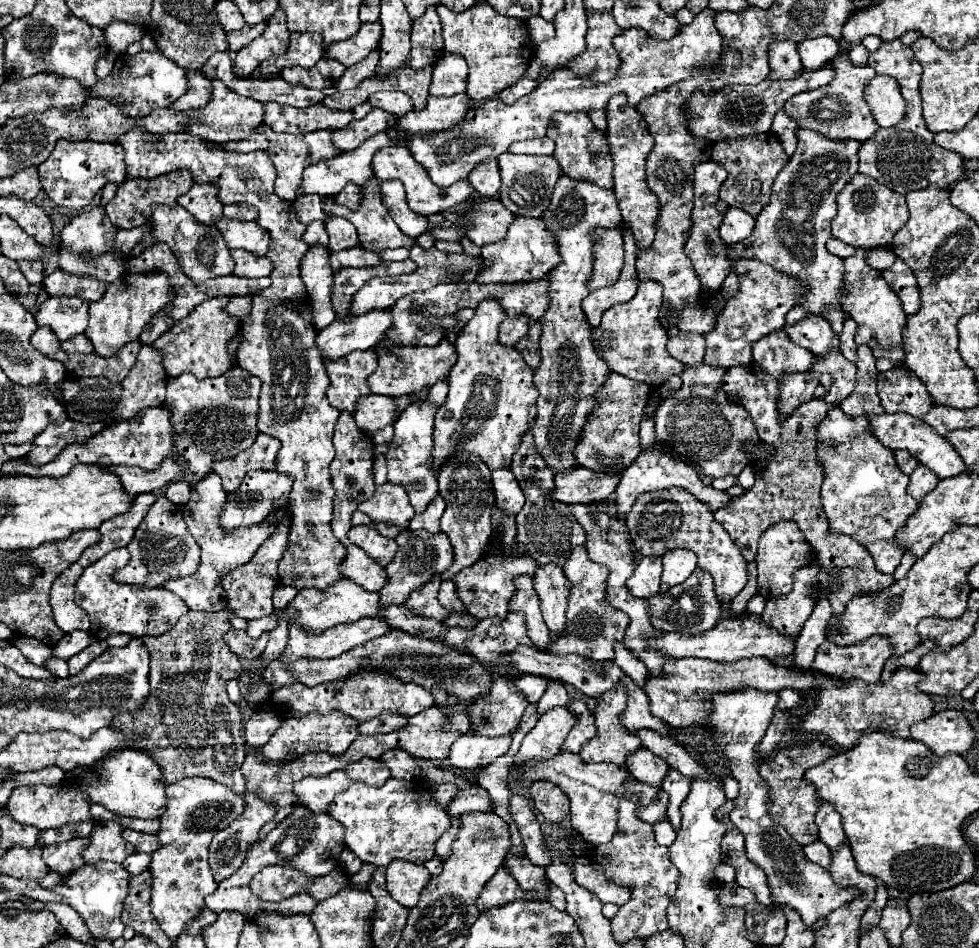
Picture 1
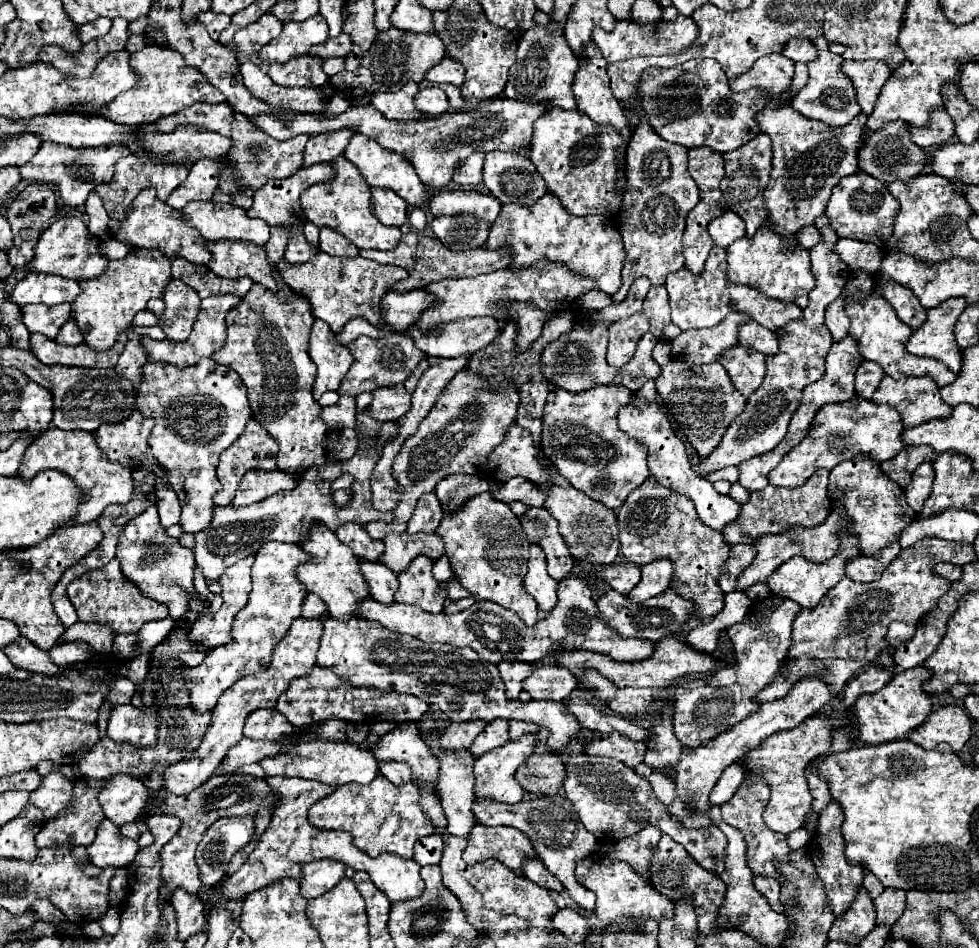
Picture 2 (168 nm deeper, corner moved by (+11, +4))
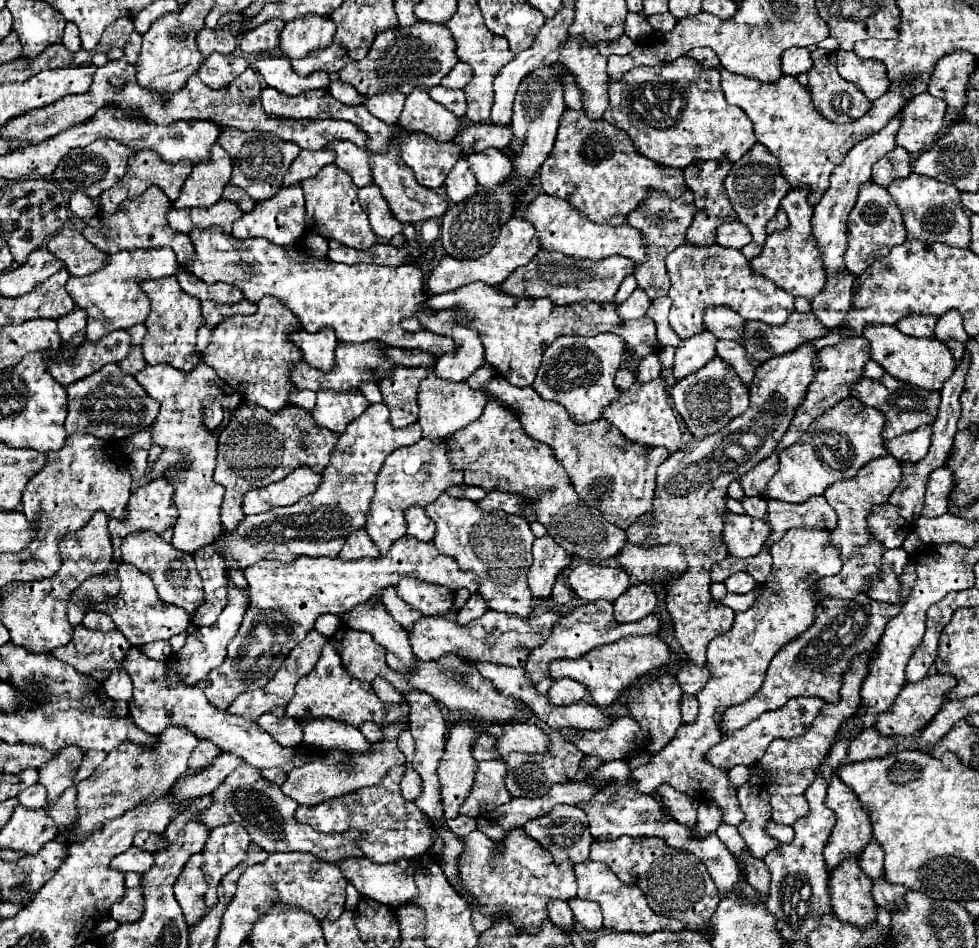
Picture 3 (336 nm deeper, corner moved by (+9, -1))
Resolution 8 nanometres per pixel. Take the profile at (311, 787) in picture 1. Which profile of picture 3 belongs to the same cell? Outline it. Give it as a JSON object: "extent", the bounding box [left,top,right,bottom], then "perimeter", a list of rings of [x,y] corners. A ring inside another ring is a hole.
{"extent":[123,647,317,775],"perimeter":[[[137,647],[129,649],[129,653],[123,661],[123,669],[127,669],[127,673],[133,681],[133,697],[129,701],[129,713],[135,721],[135,725],[139,729],[143,729],[145,733],[157,735],[169,725],[185,725],[199,739],[213,741],[221,751],[237,753],[249,765],[253,765],[261,771],[263,769],[281,769],[285,775],[301,765],[307,765],[309,761],[313,761],[313,757],[317,757],[311,749],[305,749],[305,747],[291,747],[291,749],[281,747],[281,745],[277,745],[277,741],[273,741],[273,737],[269,737],[269,733],[257,729],[255,721],[235,717],[221,709],[215,709],[205,699],[205,695],[199,687],[171,683],[169,679],[165,679],[165,669],[167,669],[165,663],[145,657]]]}

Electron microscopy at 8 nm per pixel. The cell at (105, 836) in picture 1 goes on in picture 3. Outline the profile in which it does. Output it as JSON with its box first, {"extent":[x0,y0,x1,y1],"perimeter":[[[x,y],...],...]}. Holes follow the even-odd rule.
{"extent":[111,847,153,875],"perimeter":[[[129,847],[121,855],[113,857],[113,861],[111,861],[111,869],[121,871],[121,873],[133,871],[133,873],[139,873],[139,875],[149,871],[151,865],[153,865],[151,855],[147,851],[143,851],[143,849],[139,849],[139,847]]]}

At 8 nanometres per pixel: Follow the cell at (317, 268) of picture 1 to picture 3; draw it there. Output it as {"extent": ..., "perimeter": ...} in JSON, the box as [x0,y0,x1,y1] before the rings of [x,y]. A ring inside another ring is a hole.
{"extent":[233,185,305,247],"perimeter":[[[301,185],[281,187],[275,197],[255,203],[251,213],[245,213],[241,219],[233,223],[233,237],[249,239],[249,237],[263,237],[279,247],[287,247],[297,243],[305,233],[305,203],[303,203],[303,189]]]}

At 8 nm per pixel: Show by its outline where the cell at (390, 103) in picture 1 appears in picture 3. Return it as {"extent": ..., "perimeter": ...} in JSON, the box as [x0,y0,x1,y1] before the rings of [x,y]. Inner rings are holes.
{"extent":[397,89,461,141],"perimeter":[[[413,89],[397,125],[407,131],[423,131],[437,141],[451,141],[461,129],[461,119],[435,103],[423,89]]]}

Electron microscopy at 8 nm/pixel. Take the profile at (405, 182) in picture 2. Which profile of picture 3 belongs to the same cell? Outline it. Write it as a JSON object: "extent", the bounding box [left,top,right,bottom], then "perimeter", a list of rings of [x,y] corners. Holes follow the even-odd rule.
{"extent":[329,141,373,187],"perimeter":[[[333,141],[333,145],[329,145],[329,149],[333,149],[337,153],[335,165],[349,171],[349,175],[353,177],[353,183],[357,187],[365,187],[373,181],[371,165],[369,165],[373,155],[365,147],[357,147],[351,141]]]}

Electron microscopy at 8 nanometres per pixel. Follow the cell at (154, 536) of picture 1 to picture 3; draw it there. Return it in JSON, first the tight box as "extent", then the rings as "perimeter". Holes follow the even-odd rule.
{"extent":[121,531,203,615],"perimeter":[[[145,531],[145,533],[133,533],[125,537],[121,543],[121,559],[123,563],[135,565],[141,573],[151,577],[151,581],[157,587],[157,593],[165,605],[175,605],[185,609],[189,615],[197,613],[201,601],[203,601],[203,585],[195,569],[195,559],[191,553],[177,553],[169,543],[165,543],[157,533]]]}

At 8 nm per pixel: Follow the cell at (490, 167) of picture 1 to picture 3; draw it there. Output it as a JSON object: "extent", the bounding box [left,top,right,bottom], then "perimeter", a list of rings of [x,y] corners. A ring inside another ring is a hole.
{"extent":[445,157,477,203],"perimeter":[[[461,157],[461,161],[457,161],[457,165],[453,165],[453,169],[449,171],[449,177],[445,179],[445,187],[453,203],[461,203],[477,191],[477,179],[473,177],[473,171],[469,169],[465,157]]]}

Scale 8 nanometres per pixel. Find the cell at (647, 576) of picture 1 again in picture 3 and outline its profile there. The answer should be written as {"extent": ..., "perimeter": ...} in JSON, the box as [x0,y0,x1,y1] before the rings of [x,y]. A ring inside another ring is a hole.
{"extent":[567,563,629,601],"perimeter":[[[581,563],[567,577],[571,589],[583,601],[615,601],[629,589],[629,575],[619,567],[605,567],[597,563]]]}

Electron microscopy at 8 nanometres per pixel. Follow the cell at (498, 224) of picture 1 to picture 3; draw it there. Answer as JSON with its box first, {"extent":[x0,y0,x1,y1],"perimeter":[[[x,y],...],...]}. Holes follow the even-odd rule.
{"extent":[371,147,449,223],"perimeter":[[[391,147],[385,155],[373,155],[371,169],[373,169],[373,183],[381,189],[383,197],[389,201],[393,215],[401,223],[419,223],[419,221],[427,221],[427,219],[439,219],[445,215],[445,211],[449,207],[447,201],[433,189],[425,189],[415,181],[413,171],[399,159],[397,149]]]}

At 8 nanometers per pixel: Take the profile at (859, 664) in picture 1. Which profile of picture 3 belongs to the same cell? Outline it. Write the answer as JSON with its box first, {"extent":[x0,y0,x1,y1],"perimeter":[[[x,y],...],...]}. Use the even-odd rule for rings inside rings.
{"extent":[705,697,825,769],"perimeter":[[[795,697],[795,699],[789,699],[781,709],[773,711],[773,713],[763,713],[761,717],[757,717],[757,721],[751,721],[749,725],[733,731],[731,735],[725,735],[713,749],[707,751],[705,755],[705,761],[713,767],[719,767],[719,769],[731,769],[735,765],[753,765],[757,763],[765,749],[769,747],[771,741],[775,739],[793,739],[793,737],[799,737],[803,735],[813,719],[817,717],[817,713],[821,711],[821,707],[825,705],[825,701],[821,701],[819,697]]]}

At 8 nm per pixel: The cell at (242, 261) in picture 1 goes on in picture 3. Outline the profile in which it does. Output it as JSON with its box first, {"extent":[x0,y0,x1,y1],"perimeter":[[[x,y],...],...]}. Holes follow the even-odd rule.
{"extent":[185,229,457,357],"perimeter":[[[193,229],[189,233],[197,255],[185,265],[189,273],[199,277],[205,283],[231,283],[239,287],[245,295],[247,301],[257,303],[261,297],[271,295],[277,297],[283,305],[287,305],[301,321],[303,329],[309,333],[315,333],[317,329],[331,327],[337,333],[337,339],[343,343],[365,343],[371,339],[385,341],[393,347],[399,349],[409,349],[409,351],[425,351],[433,357],[441,357],[445,353],[451,353],[457,349],[455,341],[451,337],[433,333],[433,331],[419,331],[419,333],[409,333],[403,331],[399,321],[405,317],[411,317],[417,312],[425,309],[424,301],[426,294],[423,285],[423,273],[417,265],[399,265],[399,267],[387,267],[387,265],[367,265],[367,263],[335,263],[329,261],[327,257],[321,259],[311,259],[305,257],[297,247],[279,247],[263,238],[235,239],[231,235],[225,235],[221,229]]]}

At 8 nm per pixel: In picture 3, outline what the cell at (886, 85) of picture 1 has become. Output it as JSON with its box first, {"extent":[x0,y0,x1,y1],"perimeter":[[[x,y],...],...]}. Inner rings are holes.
{"extent":[837,51,889,101],"perimeter":[[[837,51],[837,69],[845,81],[855,83],[869,101],[879,99],[889,89],[887,69],[881,61],[861,59],[853,51]]]}

